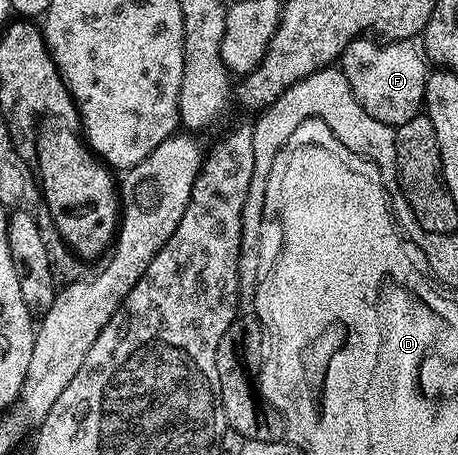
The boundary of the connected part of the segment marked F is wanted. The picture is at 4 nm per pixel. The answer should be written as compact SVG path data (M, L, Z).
M375 38L354 40L345 46L341 71L357 102L361 102L361 106L365 106L365 111L373 114L377 122L398 126L424 111L429 64L424 53L414 43L406 40L380 42Z

